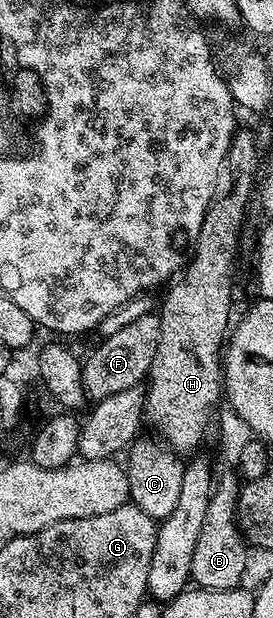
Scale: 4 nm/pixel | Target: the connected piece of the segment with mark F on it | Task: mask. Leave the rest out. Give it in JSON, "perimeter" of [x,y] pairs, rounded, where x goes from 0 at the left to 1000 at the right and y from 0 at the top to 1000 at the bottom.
{"perimeter":[[[553,506],[454,526],[454,532],[385,544],[374,557],[300,587],[300,615],[319,647],[355,649],[516,621],[546,608],[549,592],[586,560],[586,513]]]}

